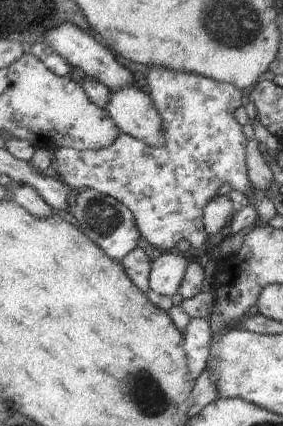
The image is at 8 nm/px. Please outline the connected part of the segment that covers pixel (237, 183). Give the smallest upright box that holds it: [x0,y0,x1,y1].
[53,66,251,257]

